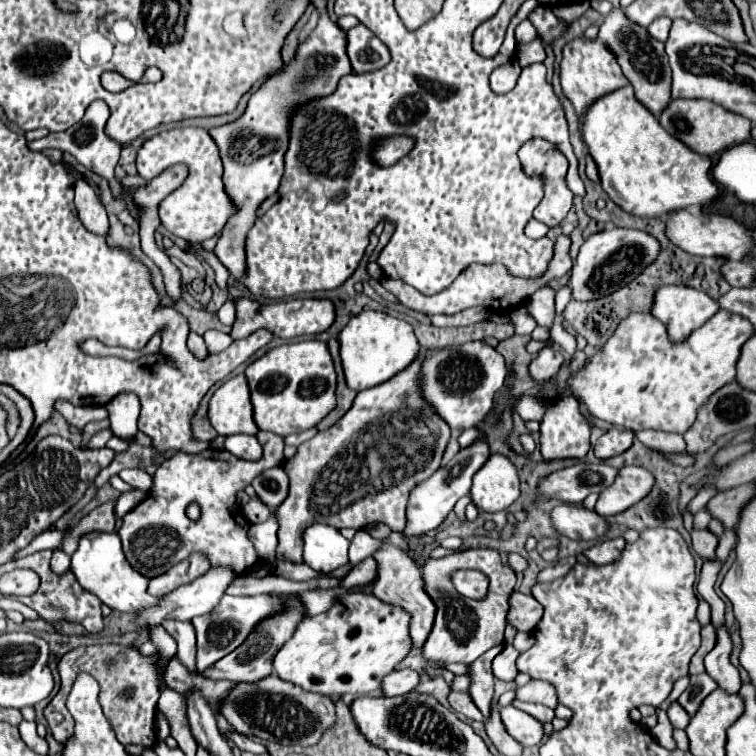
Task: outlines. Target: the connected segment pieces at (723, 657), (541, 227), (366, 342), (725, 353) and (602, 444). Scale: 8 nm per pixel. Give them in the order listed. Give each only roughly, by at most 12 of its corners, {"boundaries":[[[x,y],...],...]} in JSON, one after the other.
{"boundaries":[[[726,628],[704,658],[708,676],[728,694],[738,694],[738,670],[728,660],[732,642]],[[534,220],[528,222],[526,234],[530,238],[544,238],[548,230],[546,224]],[[376,310],[338,340],[358,392],[394,378],[420,354],[412,326]],[[720,308],[684,344],[630,314],[568,384],[630,430],[684,434],[754,326]],[[612,428],[593,447],[600,460],[632,445],[634,432]]]}

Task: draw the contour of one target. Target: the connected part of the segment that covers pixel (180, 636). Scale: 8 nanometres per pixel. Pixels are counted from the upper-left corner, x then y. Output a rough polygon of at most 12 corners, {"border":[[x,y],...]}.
{"border":[[168,618],[164,628],[178,642],[176,656],[196,670],[192,622]]}

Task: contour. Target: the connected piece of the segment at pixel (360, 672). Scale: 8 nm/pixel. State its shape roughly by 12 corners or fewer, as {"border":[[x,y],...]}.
{"border":[[346,592],[298,624],[274,674],[324,696],[378,692],[412,614]]}

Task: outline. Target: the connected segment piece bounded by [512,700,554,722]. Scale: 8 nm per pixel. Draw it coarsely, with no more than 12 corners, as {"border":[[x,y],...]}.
{"border":[[514,700],[516,708],[540,722],[552,722],[554,710],[544,704]]}

